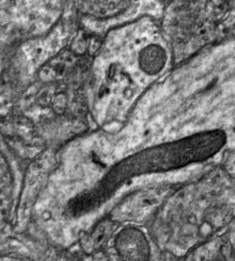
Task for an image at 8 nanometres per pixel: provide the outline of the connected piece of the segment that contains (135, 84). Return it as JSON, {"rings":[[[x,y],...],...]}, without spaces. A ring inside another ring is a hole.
{"rings":[[[150,16],[112,28],[103,38],[99,52],[91,58],[85,99],[89,113],[107,132],[118,131],[141,95],[158,79],[169,73],[173,64],[172,49],[160,23]]]}

